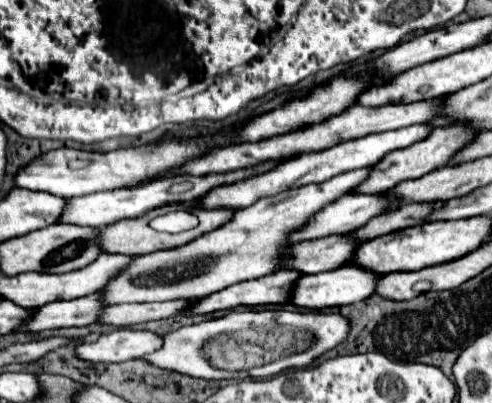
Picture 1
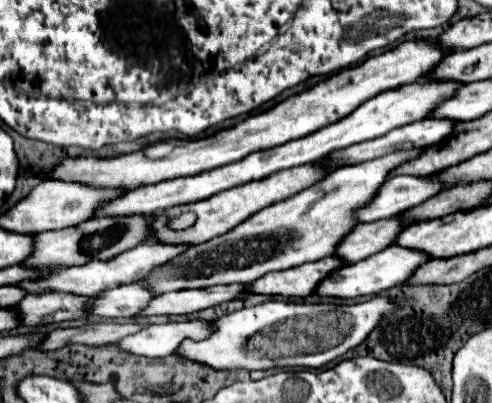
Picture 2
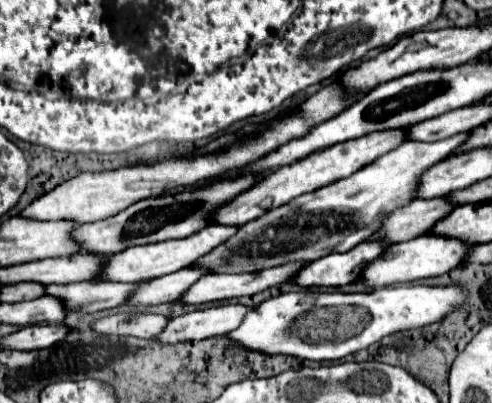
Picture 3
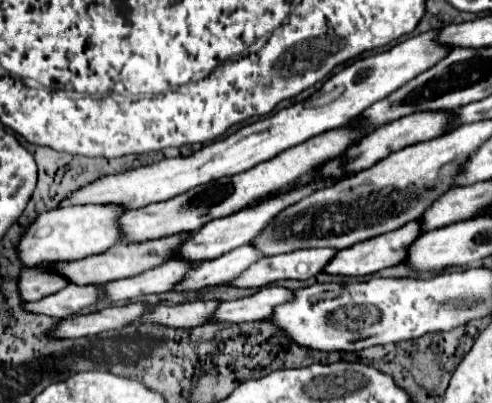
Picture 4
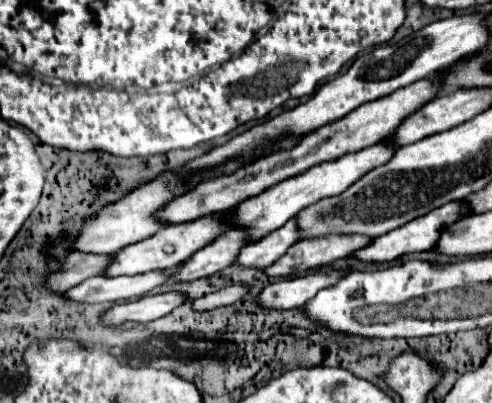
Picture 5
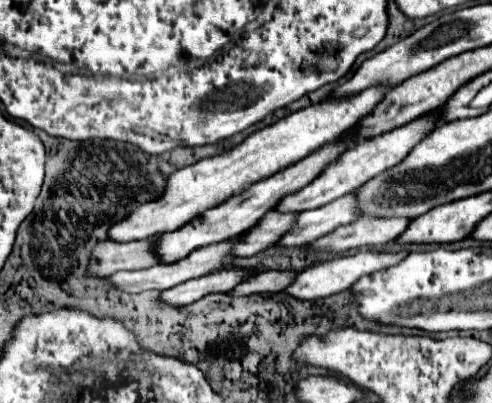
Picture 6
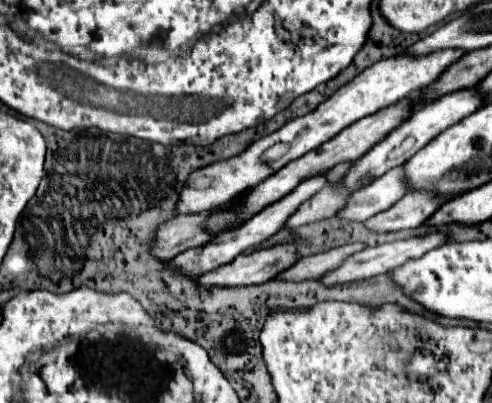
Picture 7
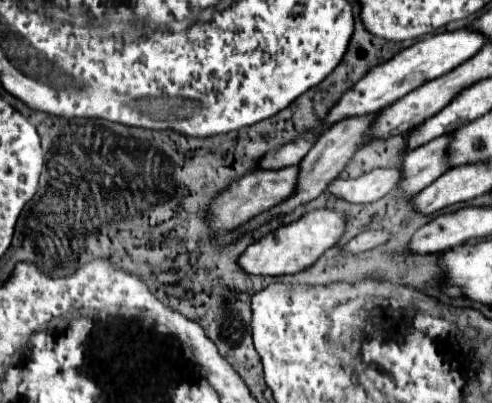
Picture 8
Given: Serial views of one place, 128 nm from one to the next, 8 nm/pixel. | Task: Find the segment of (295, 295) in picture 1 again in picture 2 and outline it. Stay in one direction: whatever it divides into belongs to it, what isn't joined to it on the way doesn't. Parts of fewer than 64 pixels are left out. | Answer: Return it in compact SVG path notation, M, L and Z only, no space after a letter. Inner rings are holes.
M388 246L382 252L376 252L352 266L338 268L336 272L330 272L318 286L316 294L324 298L344 298L344 300L354 300L358 296L374 296L384 290L390 290L394 286L400 286L404 280L408 280L414 270L428 262L430 258L424 256L422 252L414 252L410 248L400 248L400 246Z

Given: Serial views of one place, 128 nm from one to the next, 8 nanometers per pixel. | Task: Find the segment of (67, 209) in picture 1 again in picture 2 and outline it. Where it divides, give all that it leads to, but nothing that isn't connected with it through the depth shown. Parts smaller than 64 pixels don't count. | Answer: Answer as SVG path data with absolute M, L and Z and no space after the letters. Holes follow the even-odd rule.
M424 78L412 82L412 84L404 84L396 90L386 90L380 92L378 96L366 100L364 104L360 104L352 114L348 114L346 118L338 120L336 124L324 126L304 138L280 144L276 148L270 150L260 150L260 152L252 152L250 156L246 156L244 160L208 170L208 172L200 172L196 176L182 176L182 178L172 178L172 180L164 180L158 184L150 184L150 186L140 186L134 190L124 192L122 196L116 196L116 200L110 200L108 204L104 204L104 208L100 208L100 212L96 212L96 216L128 216L128 212L144 212L144 216L150 216L158 210L166 210L178 204L190 204L190 202L198 202L204 198L210 198L218 192L248 184L252 180L260 180L266 178L278 170L286 170L286 168L294 168L294 166L302 166L302 164L312 164L318 162L322 158L326 158L332 150L338 148L346 148L364 140L372 140L378 136L384 136L386 132L422 120L426 118L440 102L444 102L446 98L450 98L456 90L460 88L458 82L428 82Z

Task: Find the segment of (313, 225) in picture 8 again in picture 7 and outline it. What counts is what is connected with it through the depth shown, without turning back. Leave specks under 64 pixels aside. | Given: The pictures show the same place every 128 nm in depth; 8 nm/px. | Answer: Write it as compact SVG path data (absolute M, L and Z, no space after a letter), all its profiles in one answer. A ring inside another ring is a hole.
M280 244L270 250L258 250L252 254L240 254L230 264L220 266L216 272L208 272L198 278L198 288L236 288L252 286L274 280L284 268L296 262L296 248L292 244Z

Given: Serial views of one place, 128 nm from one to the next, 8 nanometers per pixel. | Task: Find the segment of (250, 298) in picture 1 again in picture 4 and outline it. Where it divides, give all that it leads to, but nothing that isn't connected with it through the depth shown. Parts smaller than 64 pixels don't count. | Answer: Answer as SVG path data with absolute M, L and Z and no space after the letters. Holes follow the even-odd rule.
M414 220L412 224L406 224L406 226L398 228L396 232L386 232L384 236L376 236L372 240L364 240L360 244L354 244L352 248L336 252L336 256L330 260L330 264L322 272L332 274L332 276L366 276L366 274L374 274L374 272L378 272L382 268L396 266L396 264L400 264L404 260L410 244L418 236L420 236L420 224Z

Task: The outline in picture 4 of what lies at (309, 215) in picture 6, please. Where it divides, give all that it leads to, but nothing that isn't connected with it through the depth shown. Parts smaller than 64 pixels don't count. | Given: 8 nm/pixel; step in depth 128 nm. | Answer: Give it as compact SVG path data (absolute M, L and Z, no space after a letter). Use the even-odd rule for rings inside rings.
M252 246L234 248L232 252L226 252L224 256L218 256L216 260L206 260L200 266L190 268L190 272L186 272L184 280L180 280L180 284L176 284L174 290L176 292L186 292L186 290L196 292L206 286L224 284L240 276L240 272L244 272L250 264L254 264L260 258L262 254Z

